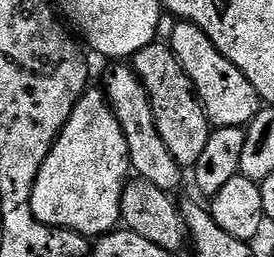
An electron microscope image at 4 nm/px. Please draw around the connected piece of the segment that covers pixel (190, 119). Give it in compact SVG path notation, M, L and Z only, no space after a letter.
M155 43L144 47L132 58L132 68L146 89L148 99L152 103L152 115L156 123L156 131L160 131L160 139L164 139L168 151L172 151L172 159L176 159L176 163L180 166L193 167L196 159L200 159L204 146L208 144L212 126L206 117L206 112L196 95L196 91L192 87L192 83L188 79L188 75L184 71L184 67L180 67L180 59L176 59L176 55L170 49L169 44Z

